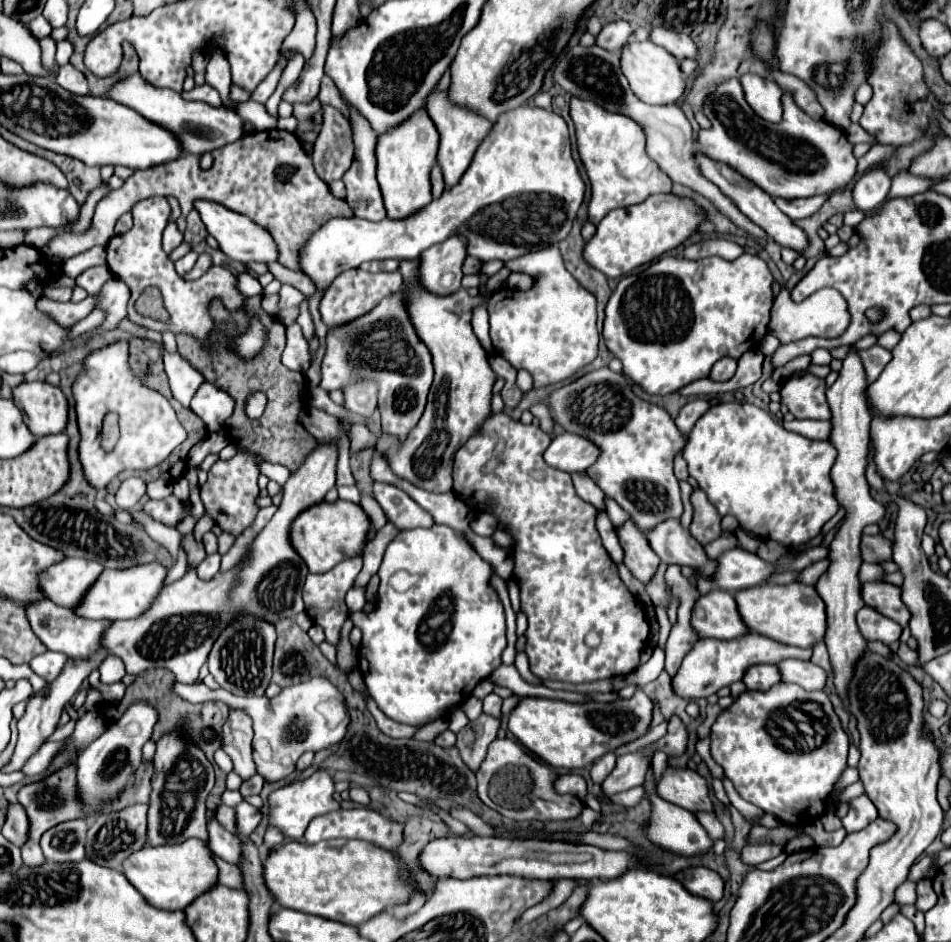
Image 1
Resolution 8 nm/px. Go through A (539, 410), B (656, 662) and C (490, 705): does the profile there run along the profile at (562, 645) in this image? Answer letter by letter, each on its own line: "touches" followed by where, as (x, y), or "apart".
A: touches (545, 432)
B: touches (627, 674)
C: apart

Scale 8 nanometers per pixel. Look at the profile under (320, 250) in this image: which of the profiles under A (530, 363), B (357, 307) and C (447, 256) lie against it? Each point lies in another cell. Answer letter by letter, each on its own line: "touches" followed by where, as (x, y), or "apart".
A: touches (530, 252)
B: touches (323, 295)
C: touches (445, 240)

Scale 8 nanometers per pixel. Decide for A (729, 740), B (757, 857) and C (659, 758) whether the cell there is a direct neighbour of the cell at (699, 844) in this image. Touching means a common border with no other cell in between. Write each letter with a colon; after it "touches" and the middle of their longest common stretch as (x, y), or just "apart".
A: apart
B: apart
C: touches (653, 776)

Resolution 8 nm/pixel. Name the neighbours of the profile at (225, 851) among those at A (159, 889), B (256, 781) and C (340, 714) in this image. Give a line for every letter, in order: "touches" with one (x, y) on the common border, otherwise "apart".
A: touches (210, 848)
B: apart
C: apart

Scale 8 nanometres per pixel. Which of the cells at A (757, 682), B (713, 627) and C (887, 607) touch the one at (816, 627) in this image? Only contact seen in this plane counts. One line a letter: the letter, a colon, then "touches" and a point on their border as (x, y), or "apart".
A: apart
B: touches (741, 614)
C: apart

